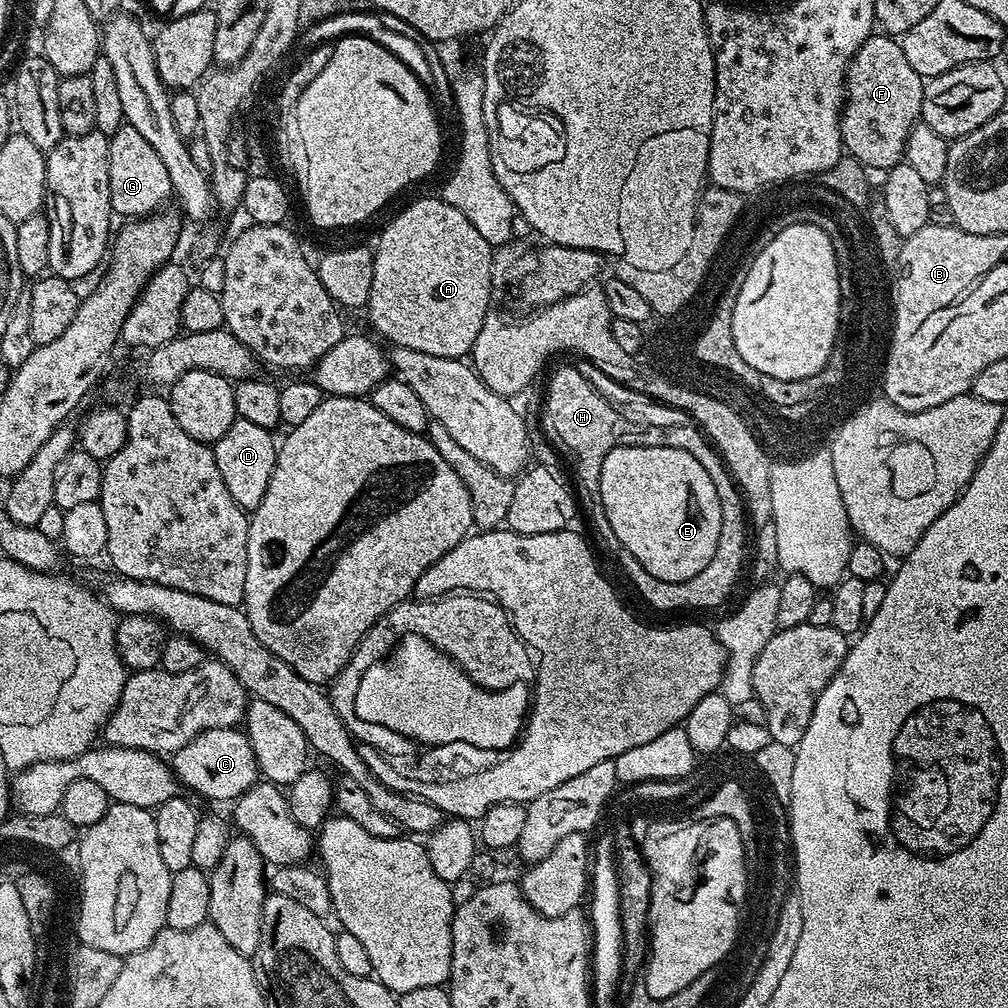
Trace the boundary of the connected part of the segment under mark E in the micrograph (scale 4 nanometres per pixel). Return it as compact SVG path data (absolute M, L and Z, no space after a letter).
M662 446L615 448L610 450L610 454L606 454L606 462L602 462L600 485L602 486L602 506L606 510L610 530L614 530L616 535L615 543L620 548L630 550L630 554L634 554L634 558L638 558L638 562L642 566L646 566L646 570L650 574L654 574L654 578L658 578L662 582L686 582L690 578L694 578L694 574L702 574L702 570L706 570L706 566L710 566L710 562L714 558L714 550L718 546L718 534L722 526L722 510L718 502L718 494L714 490L714 482L710 482L710 474L706 474L706 470L702 470L702 462L698 462L698 458L694 458L694 454L686 454L686 450L681 448L663 448Z

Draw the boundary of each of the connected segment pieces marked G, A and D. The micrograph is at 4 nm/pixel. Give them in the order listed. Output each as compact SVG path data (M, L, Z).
M124 123L112 136L108 137L110 150L110 202L117 217L143 218L163 209L173 195L170 174L162 166L162 158L154 151L154 146L134 130L134 126Z
M424 196L421 200L416 200L413 204L408 204L388 225L384 228L384 233L380 236L380 241L374 245L373 251L373 282L370 286L369 300L366 305L368 312L368 320L389 340L389 345L397 348L405 348L406 350L419 350L421 354L434 354L434 358L450 358L451 360L459 360L467 357L471 353L474 342L478 338L478 334L482 330L482 326L486 322L486 318L490 315L488 308L492 304L492 252L493 245L486 242L486 238L482 238L482 234L478 234L478 230L474 230L474 225L470 223L470 218L466 218L466 214L462 214L459 210L454 210L454 206L450 206L444 199L432 196Z
M237 419L230 426L230 430L226 430L226 434L222 434L222 438L215 441L212 453L218 462L218 471L222 473L222 482L226 482L226 490L230 490L230 498L234 498L234 502L238 502L238 506L245 510L255 510L262 502L262 498L266 494L266 486L270 486L270 474L274 474L274 466L276 465L277 441L272 441L273 433L262 426L254 426L254 422L246 422Z

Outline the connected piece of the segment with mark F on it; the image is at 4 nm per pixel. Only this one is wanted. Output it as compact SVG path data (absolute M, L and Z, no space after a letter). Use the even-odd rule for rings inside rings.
M887 34L864 40L852 53L846 77L840 133L844 152L859 164L886 169L904 160L906 142L920 120L925 77L910 66L903 43Z

